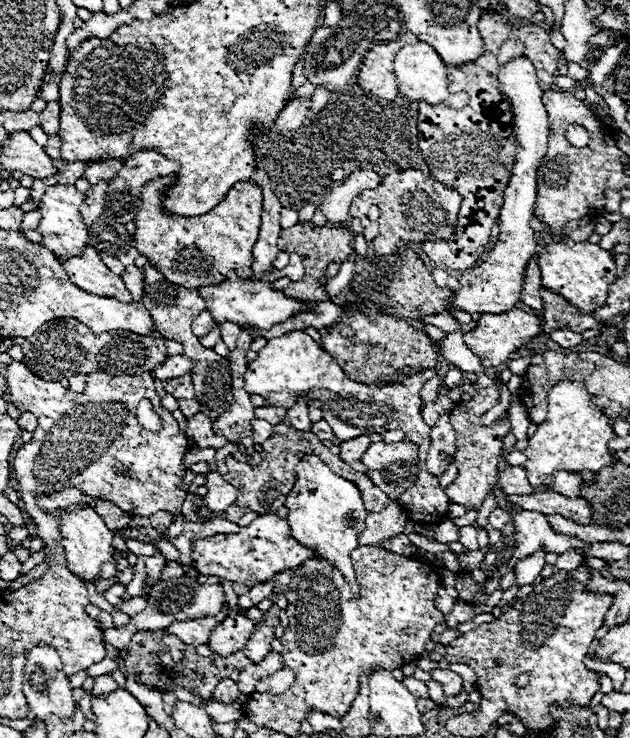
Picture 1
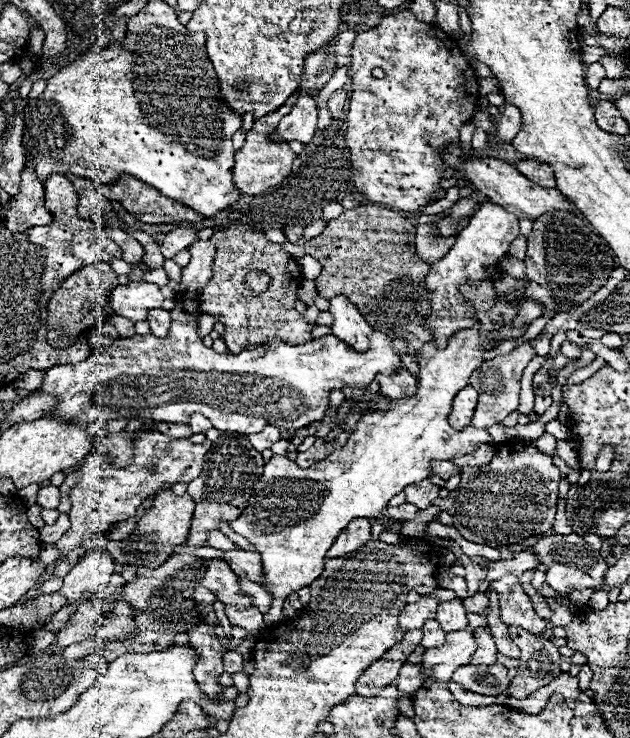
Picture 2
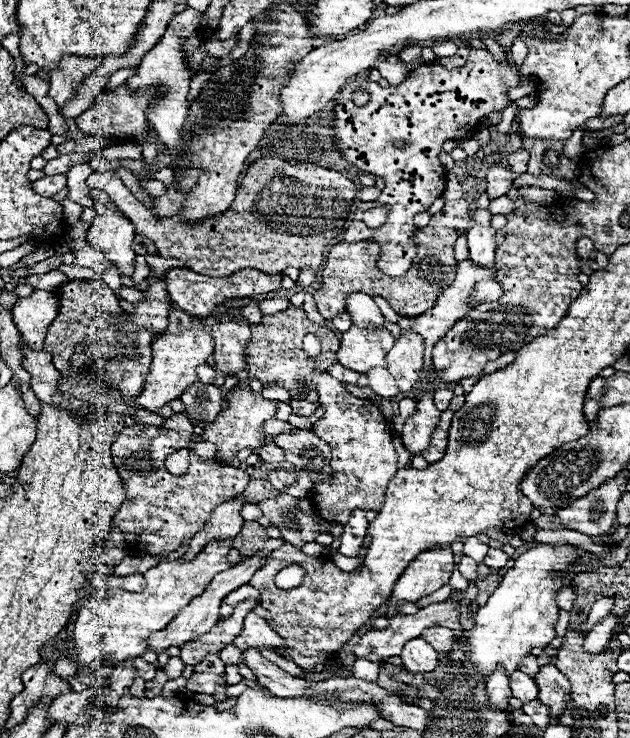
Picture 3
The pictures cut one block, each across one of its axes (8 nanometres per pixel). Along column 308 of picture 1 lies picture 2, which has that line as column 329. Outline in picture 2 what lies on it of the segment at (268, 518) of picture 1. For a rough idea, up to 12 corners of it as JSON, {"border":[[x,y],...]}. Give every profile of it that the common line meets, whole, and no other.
{"border":[[352,520],[326,558],[338,558],[372,540],[370,520]]}

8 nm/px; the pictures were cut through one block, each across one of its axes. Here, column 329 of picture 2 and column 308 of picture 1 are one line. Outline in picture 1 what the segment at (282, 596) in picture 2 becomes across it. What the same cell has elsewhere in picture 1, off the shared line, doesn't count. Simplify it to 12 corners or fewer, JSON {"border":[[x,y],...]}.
{"border":[[316,456],[286,496],[292,538],[360,594],[350,552],[368,510]]}

